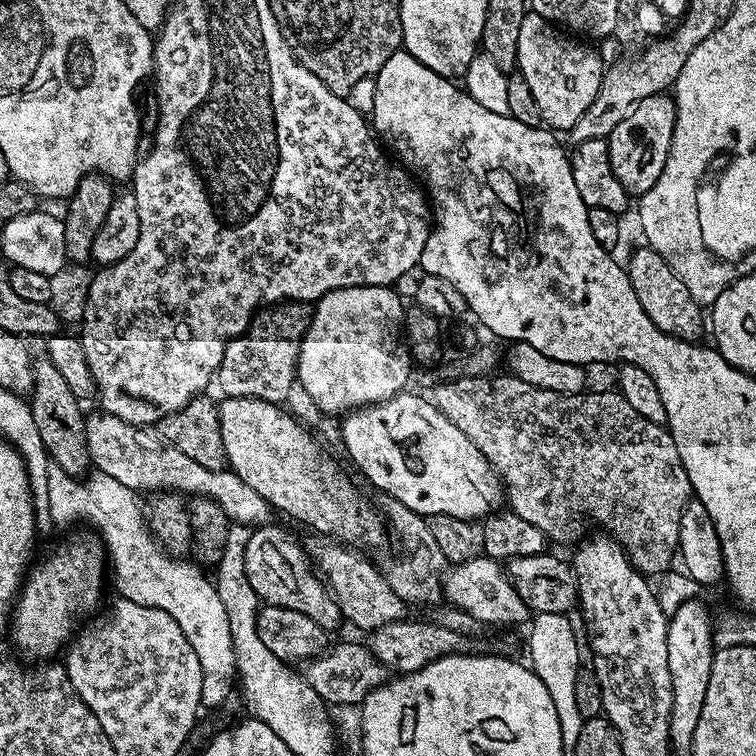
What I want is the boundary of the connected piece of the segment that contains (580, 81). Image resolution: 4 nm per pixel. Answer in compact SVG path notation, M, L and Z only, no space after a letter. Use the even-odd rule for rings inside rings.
M529 11L522 18L522 30L518 30L516 67L519 75L526 78L526 86L530 86L534 102L538 102L541 121L552 130L571 130L574 122L582 118L586 106L594 102L594 94L598 94L604 77L605 61L600 61L579 42L584 43L565 34L537 12Z

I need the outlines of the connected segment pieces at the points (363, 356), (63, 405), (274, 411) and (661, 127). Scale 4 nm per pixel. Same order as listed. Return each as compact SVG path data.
M354 286L328 292L315 301L312 321L302 338L298 354L296 378L299 387L330 415L355 412L358 408L368 408L371 404L381 404L409 387L408 375L412 372L413 357L406 343L406 304L400 301L395 287Z
M40 358L32 365L34 370L34 386L30 393L30 403L34 414L34 423L38 426L38 434L46 446L49 459L62 466L66 474L77 478L83 477L89 471L90 461L87 450L82 402L70 390L70 386L62 379L62 374L47 358Z
M240 396L240 397L225 397L221 399L218 404L219 410L219 426L222 431L222 444L226 450L226 458L228 459L227 467L238 478L242 478L242 482L246 482L246 486L250 486L250 490L254 490L254 494L258 494L268 503L273 509L276 508L280 512L285 512L292 520L297 520L300 524L305 524L308 528L313 528L316 534L324 538L331 538L345 546L355 546L360 550L368 550L364 548L380 548L384 544L384 532L386 536L386 524L382 519L381 513L376 512L370 505L364 501L364 496L358 489L352 485L352 480L331 460L328 456L323 456L320 453L318 445L312 441L311 436L284 410L281 405L266 402L264 399L258 399L253 396Z
M661 94L642 98L638 106L607 136L608 153L610 154L610 170L614 170L614 178L622 182L629 197L639 198L658 182L658 174L662 174L662 166L666 166L666 158L670 154L670 146L674 138L676 125L676 101L671 95Z

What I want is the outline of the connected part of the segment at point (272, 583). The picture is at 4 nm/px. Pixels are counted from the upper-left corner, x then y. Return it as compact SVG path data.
M260 526L244 544L242 555L246 578L250 578L250 586L254 586L254 594L265 605L282 606L286 610L298 610L298 614L306 614L306 618L314 618L318 626L325 630L333 630L342 624L340 607L336 597L332 595L327 584L314 571L305 545L299 544L284 528Z

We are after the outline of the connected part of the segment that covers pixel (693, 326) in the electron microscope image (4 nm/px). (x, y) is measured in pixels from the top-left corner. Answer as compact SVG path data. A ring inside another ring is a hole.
M641 246L632 252L632 257L626 260L626 271L630 278L630 286L634 286L634 294L638 294L638 302L642 302L642 310L646 310L646 318L658 326L668 336L679 340L691 340L693 342L701 339L700 335L706 332L706 316L702 313L702 306L686 290L686 282L674 274L674 270L654 249Z

